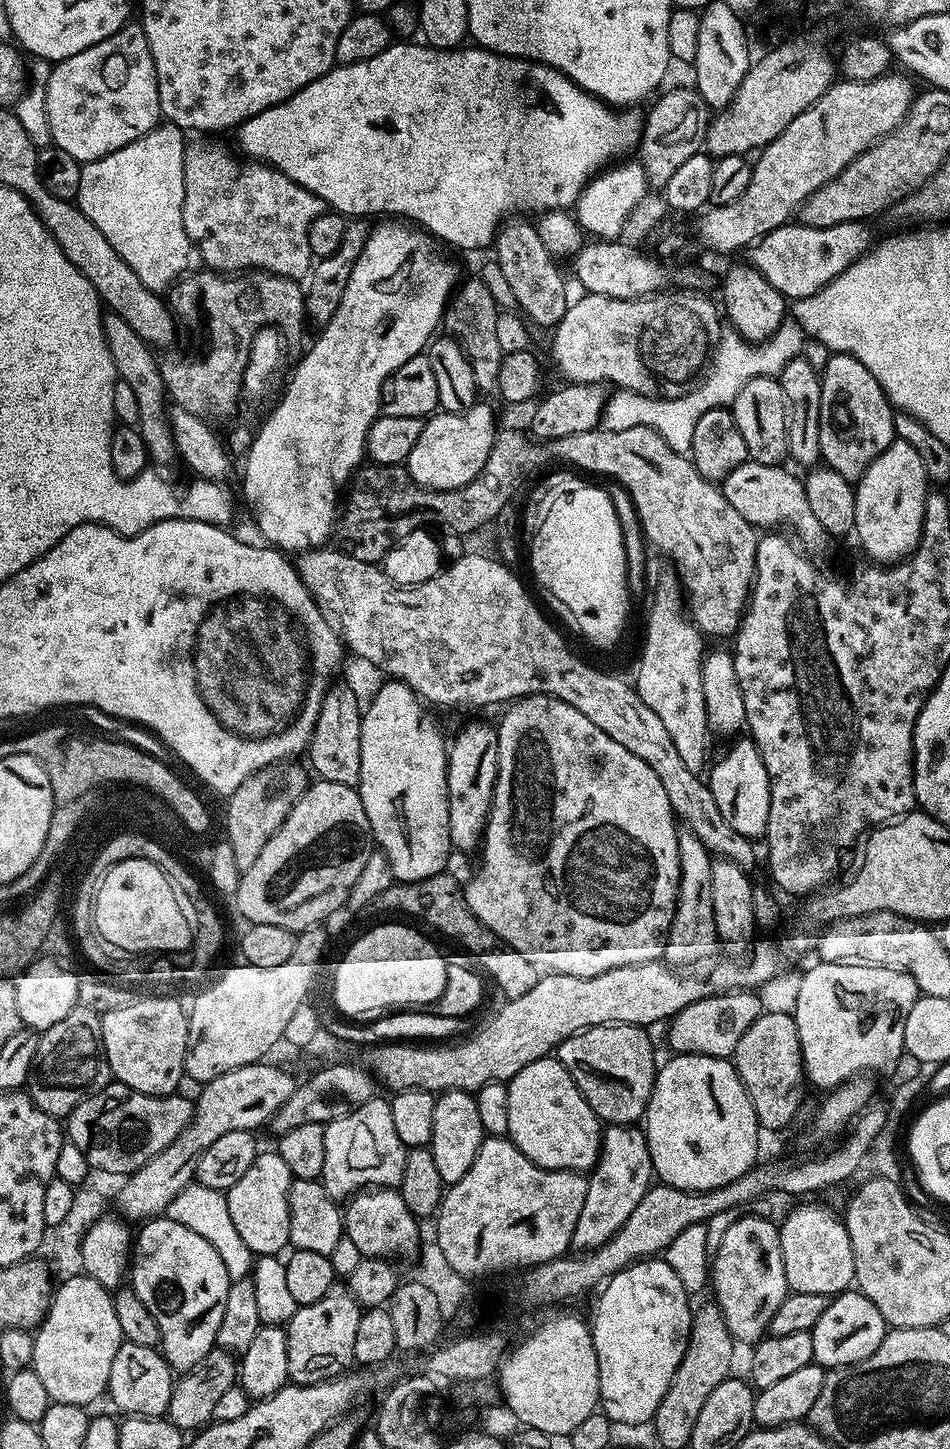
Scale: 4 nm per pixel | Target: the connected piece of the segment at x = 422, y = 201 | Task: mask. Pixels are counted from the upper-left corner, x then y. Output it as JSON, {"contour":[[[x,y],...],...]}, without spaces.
{"contour":[[[393,42],[374,58],[357,64],[333,67],[322,78],[307,84],[302,95],[291,96],[286,102],[254,114],[254,118],[244,121],[242,125],[244,137],[240,140],[240,148],[245,152],[243,155],[249,161],[271,164],[273,168],[284,172],[286,178],[310,190],[310,194],[323,200],[331,211],[338,212],[345,218],[368,218],[371,212],[392,212],[395,208],[408,208],[407,219],[413,225],[419,226],[434,243],[446,246],[449,253],[457,254],[456,252],[484,252],[487,248],[489,251],[505,218],[528,214],[524,212],[543,214],[571,209],[593,176],[613,162],[627,157],[624,156],[627,152],[637,151],[640,136],[644,132],[644,116],[641,113],[636,113],[636,110],[617,110],[605,104],[598,97],[582,91],[571,78],[563,76],[558,69],[551,68],[548,64],[537,64],[535,60],[523,60],[520,56],[500,56],[489,48],[479,46],[446,49],[416,43]]]}

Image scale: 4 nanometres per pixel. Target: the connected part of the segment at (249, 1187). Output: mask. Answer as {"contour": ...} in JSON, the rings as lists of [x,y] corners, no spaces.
{"contour":[[[275,1150],[261,1151],[254,1158],[250,1170],[234,1182],[226,1190],[229,1212],[234,1227],[242,1242],[257,1257],[276,1256],[283,1248],[289,1247],[290,1238],[290,1210],[288,1209],[288,1195],[294,1177],[290,1166],[282,1162],[282,1158]]]}

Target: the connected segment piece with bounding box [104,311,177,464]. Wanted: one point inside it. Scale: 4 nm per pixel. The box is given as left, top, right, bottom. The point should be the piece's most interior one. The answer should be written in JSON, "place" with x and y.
{"place":[134,363]}

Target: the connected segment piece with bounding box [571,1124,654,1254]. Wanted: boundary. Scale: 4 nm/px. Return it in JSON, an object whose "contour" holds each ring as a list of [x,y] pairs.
{"contour":[[[613,1124],[602,1132],[600,1158],[588,1176],[586,1202],[582,1202],[582,1214],[578,1214],[578,1226],[574,1226],[571,1247],[583,1254],[602,1246],[634,1214],[634,1206],[653,1183],[652,1159],[648,1139],[639,1127],[627,1124]]]}

